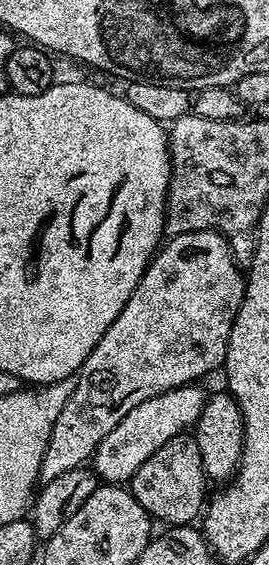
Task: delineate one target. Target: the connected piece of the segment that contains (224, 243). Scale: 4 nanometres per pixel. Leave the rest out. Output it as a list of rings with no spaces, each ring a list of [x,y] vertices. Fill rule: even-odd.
[[[196,230],[172,235],[149,261],[123,312],[115,316],[115,324],[103,332],[103,340],[95,344],[91,356],[87,356],[77,371],[75,388],[67,404],[63,404],[63,412],[59,412],[55,428],[51,428],[51,440],[47,440],[47,452],[43,452],[39,468],[40,481],[50,482],[55,480],[55,476],[63,476],[63,472],[71,472],[71,468],[85,466],[92,459],[100,441],[137,404],[168,390],[196,383],[201,380],[197,378],[212,370],[220,371],[225,365],[233,321],[245,299],[246,281],[229,241],[219,231]]]

